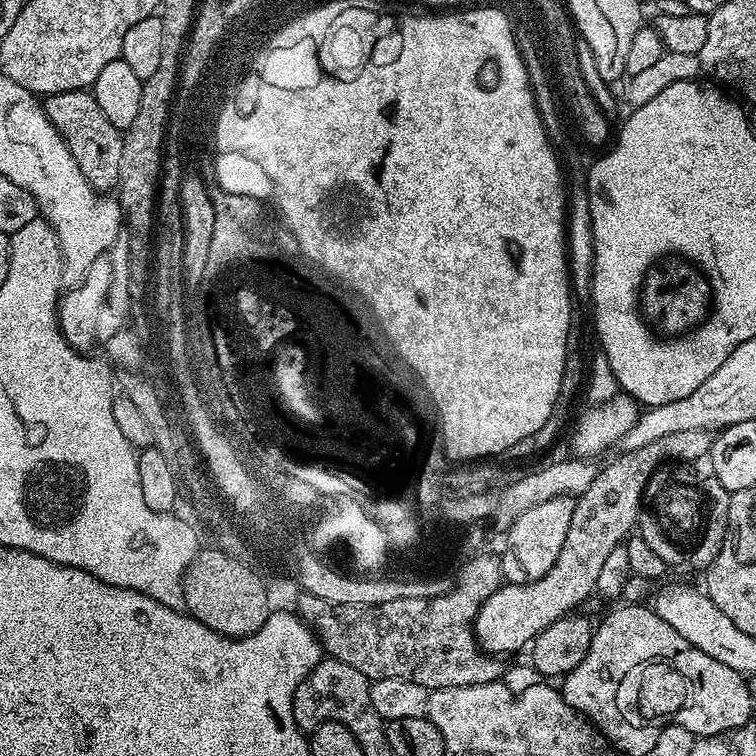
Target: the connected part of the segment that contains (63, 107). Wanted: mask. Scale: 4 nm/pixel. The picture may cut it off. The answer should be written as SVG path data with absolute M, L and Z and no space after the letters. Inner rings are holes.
M91 91L59 92L47 97L43 106L52 125L60 129L60 135L64 137L70 154L74 154L82 174L86 174L92 187L97 190L115 189L118 158L122 158L122 132L121 129L110 126Z

